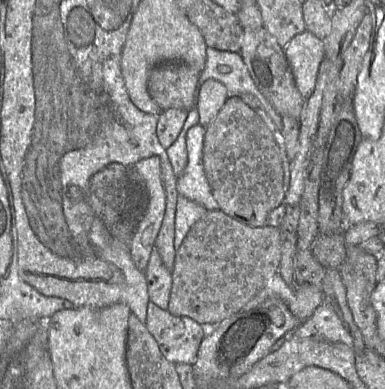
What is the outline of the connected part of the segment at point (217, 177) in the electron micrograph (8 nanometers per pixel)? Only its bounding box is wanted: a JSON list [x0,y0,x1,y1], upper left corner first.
[203,96,286,227]

